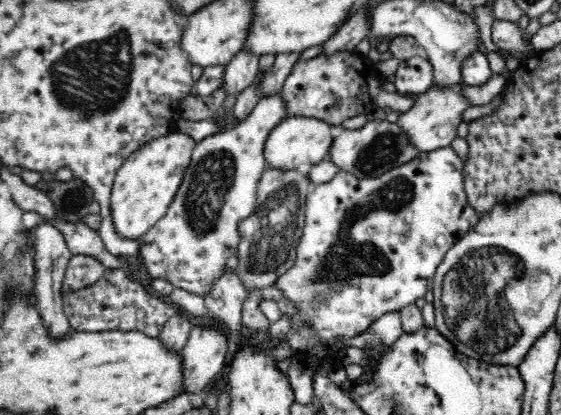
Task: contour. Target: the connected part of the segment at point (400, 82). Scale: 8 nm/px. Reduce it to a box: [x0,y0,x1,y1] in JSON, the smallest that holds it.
[395,53,433,96]

